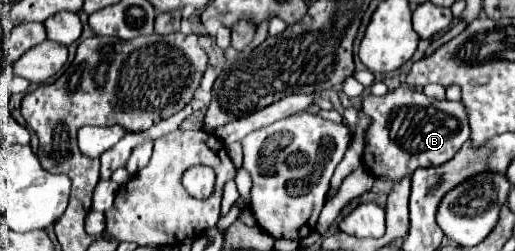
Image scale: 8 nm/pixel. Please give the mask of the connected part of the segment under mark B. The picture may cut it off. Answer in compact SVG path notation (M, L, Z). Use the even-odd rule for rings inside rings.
M397 88L385 96L369 94L367 98L363 98L361 108L367 116L373 118L367 134L367 146L363 152L363 166L369 168L377 178L385 178L391 182L413 174L415 168L429 168L447 162L469 140L471 134L467 112L461 100L435 100L427 98L423 92Z

